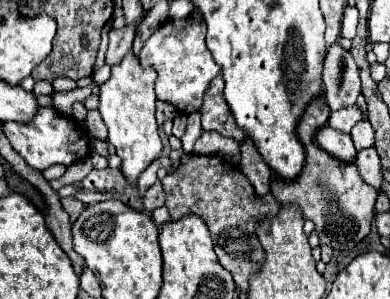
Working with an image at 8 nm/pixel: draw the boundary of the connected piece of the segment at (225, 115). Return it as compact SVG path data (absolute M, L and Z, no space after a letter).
M223 76L213 78L211 86L205 92L199 114L203 130L217 130L219 134L235 138L237 142L243 142L247 138L243 136L243 132L239 132L239 128L235 128L235 120L231 120L231 110L223 100Z

